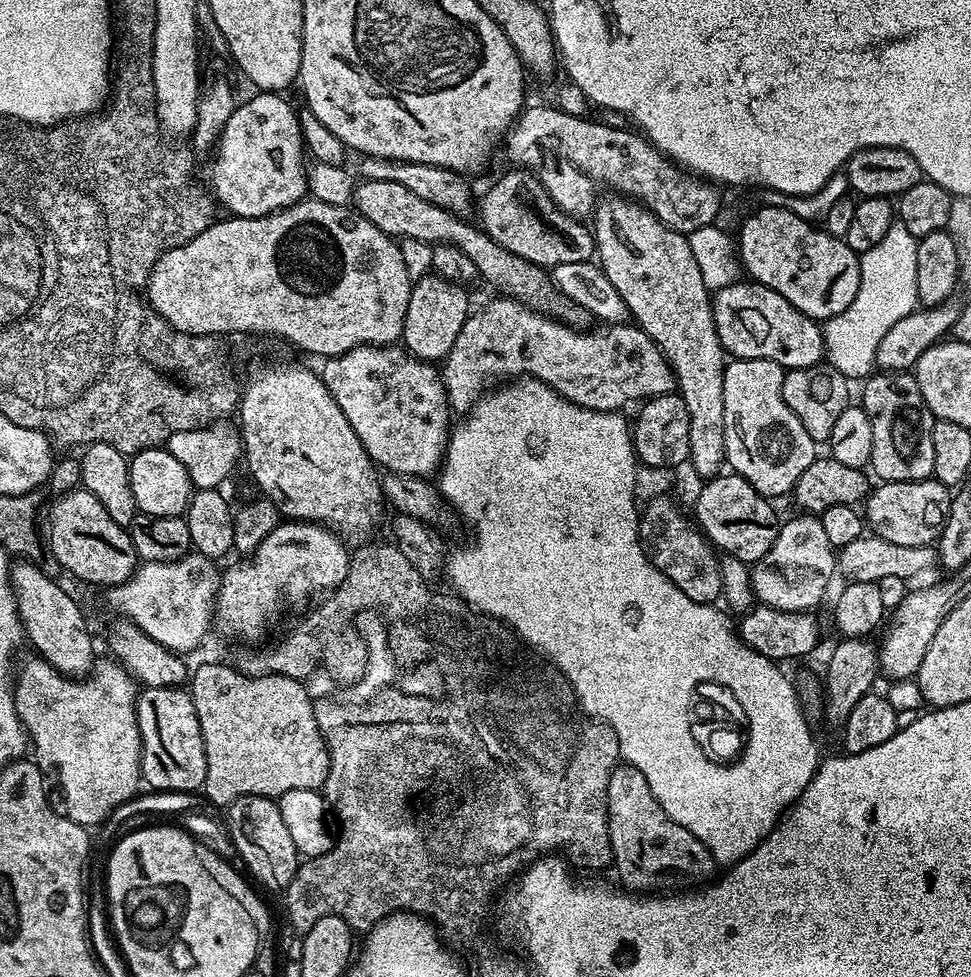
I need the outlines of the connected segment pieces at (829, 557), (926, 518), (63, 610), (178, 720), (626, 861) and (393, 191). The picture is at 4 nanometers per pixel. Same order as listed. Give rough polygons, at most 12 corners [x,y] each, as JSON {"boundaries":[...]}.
{"boundaries":[[[819,515],[779,525],[752,594],[812,612],[838,572]],[[935,478],[869,491],[867,527],[894,546],[935,545],[950,489]],[[12,564],[27,643],[63,676],[94,667],[84,612],[59,579]],[[191,691],[136,698],[149,789],[203,789],[206,750]],[[620,762],[606,786],[625,889],[707,881],[710,850]],[[398,182],[351,203],[387,236],[462,250],[505,297],[584,330],[594,317],[545,269]]]}

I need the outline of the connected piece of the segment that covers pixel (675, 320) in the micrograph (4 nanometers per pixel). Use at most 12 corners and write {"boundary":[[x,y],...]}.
{"boundary":[[623,194],[594,208],[595,255],[658,345],[721,471],[726,353],[685,233]]}

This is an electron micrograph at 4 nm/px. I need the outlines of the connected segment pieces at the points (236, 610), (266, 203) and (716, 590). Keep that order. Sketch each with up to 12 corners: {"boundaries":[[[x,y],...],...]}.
{"boundaries":[[[282,522],[223,569],[215,627],[262,639],[284,596],[300,604],[346,578],[349,545]],[[260,92],[214,145],[211,191],[232,216],[309,195],[300,117]],[[671,495],[640,512],[644,553],[686,598],[719,601],[717,549]]]}

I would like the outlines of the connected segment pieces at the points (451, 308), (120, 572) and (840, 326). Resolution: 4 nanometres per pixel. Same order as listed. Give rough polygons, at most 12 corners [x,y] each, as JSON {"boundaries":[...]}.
{"boundaries":[[[413,283],[402,337],[440,362],[469,317],[459,283]],[[83,488],[50,510],[53,561],[80,580],[124,584],[129,529]],[[899,222],[860,256],[854,302],[823,321],[827,363],[873,375],[918,308],[917,237]]]}

